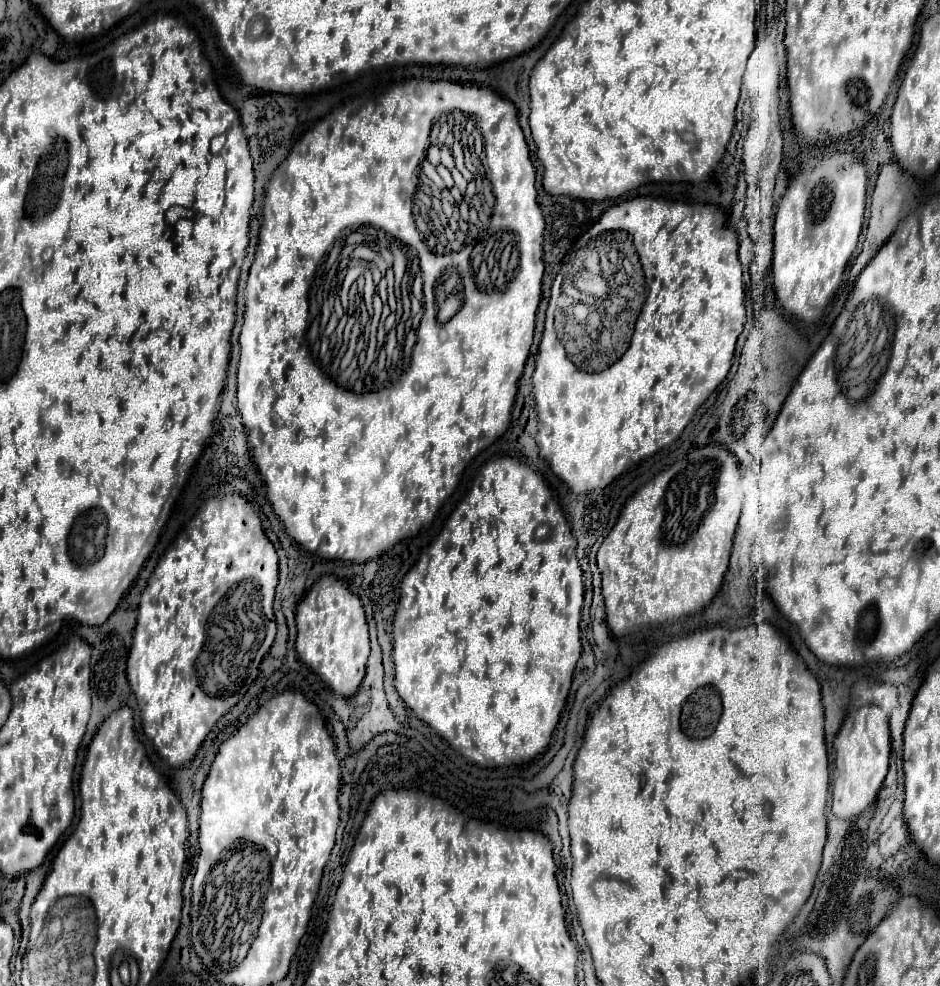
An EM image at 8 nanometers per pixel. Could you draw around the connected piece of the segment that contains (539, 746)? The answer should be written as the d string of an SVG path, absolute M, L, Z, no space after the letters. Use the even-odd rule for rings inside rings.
M502 456L482 465L480 473L474 477L468 495L458 503L458 507L448 517L446 525L438 533L438 537L422 549L414 567L400 581L400 601L394 615L394 667L396 667L396 691L402 701L432 729L436 729L460 755L468 761L482 767L500 767L512 763L524 763L540 755L552 737L552 731L560 719L560 711L566 703L572 673L580 659L582 643L580 643L580 611L584 601L584 583L582 569L576 559L576 541L572 537L570 525L564 513L548 513L548 503L552 499L550 487L544 483L542 475L522 463L516 457ZM466 737L472 745L466 745Z

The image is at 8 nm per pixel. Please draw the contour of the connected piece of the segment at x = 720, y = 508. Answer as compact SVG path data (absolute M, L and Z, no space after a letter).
M712 443L686 453L686 459L676 461L664 469L664 473L658 473L626 501L612 533L608 533L596 555L596 565L602 573L606 621L612 635L622 637L644 625L674 621L694 613L714 599L728 569L742 505L740 493L740 471L734 455L720 443Z

